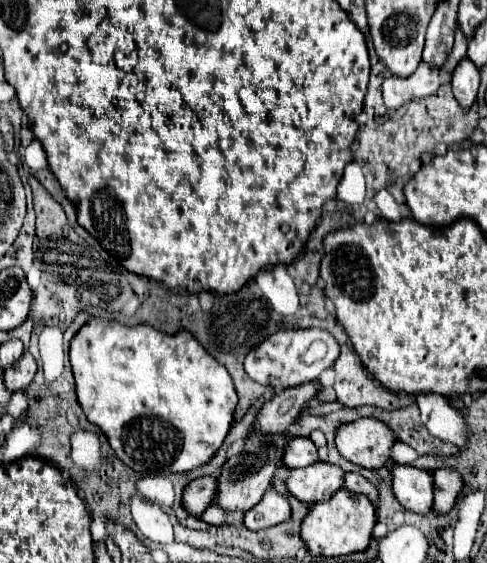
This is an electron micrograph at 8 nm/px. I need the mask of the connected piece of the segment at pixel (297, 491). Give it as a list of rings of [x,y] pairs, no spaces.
[[[314,462],[300,470],[290,470],[286,478],[286,490],[302,504],[326,502],[336,490],[342,488],[344,472],[326,462]]]

